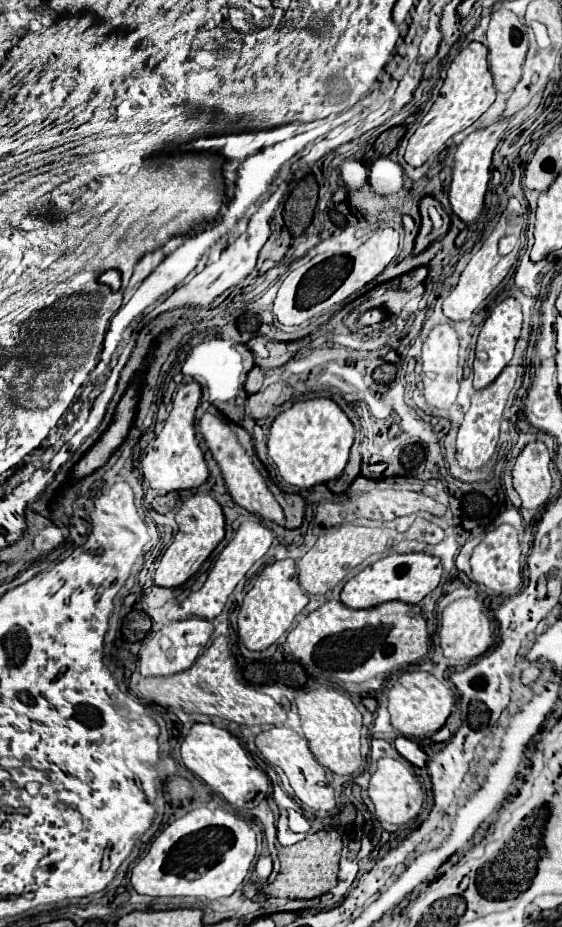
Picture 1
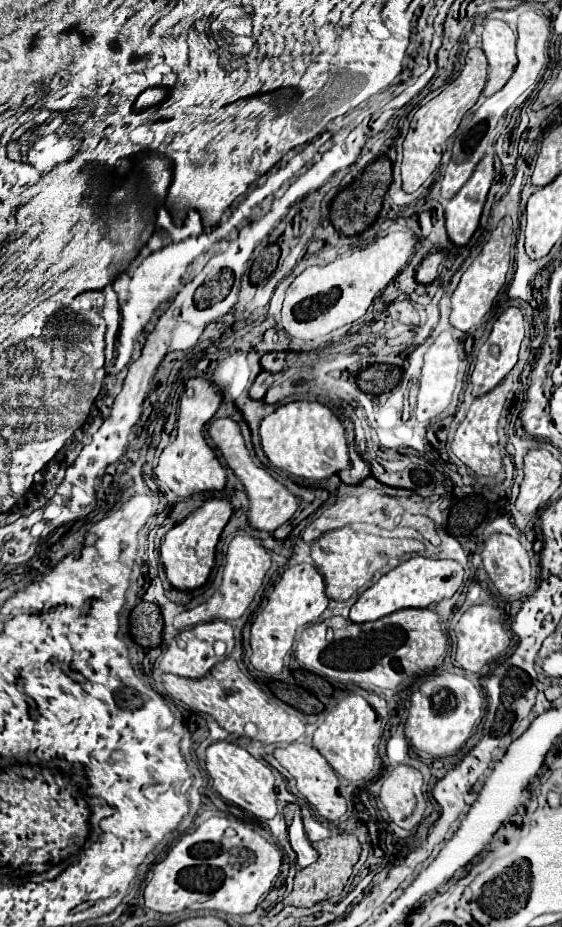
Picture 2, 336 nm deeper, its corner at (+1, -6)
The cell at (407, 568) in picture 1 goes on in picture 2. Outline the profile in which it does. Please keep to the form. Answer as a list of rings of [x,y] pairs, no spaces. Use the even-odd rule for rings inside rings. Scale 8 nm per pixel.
[[[415,556],[385,576],[379,578],[371,588],[367,588],[359,600],[351,608],[351,620],[353,622],[371,622],[379,620],[387,614],[393,614],[403,608],[427,608],[429,604],[435,604],[443,598],[451,598],[463,584],[463,568],[455,560],[437,560],[437,558],[423,558]]]

